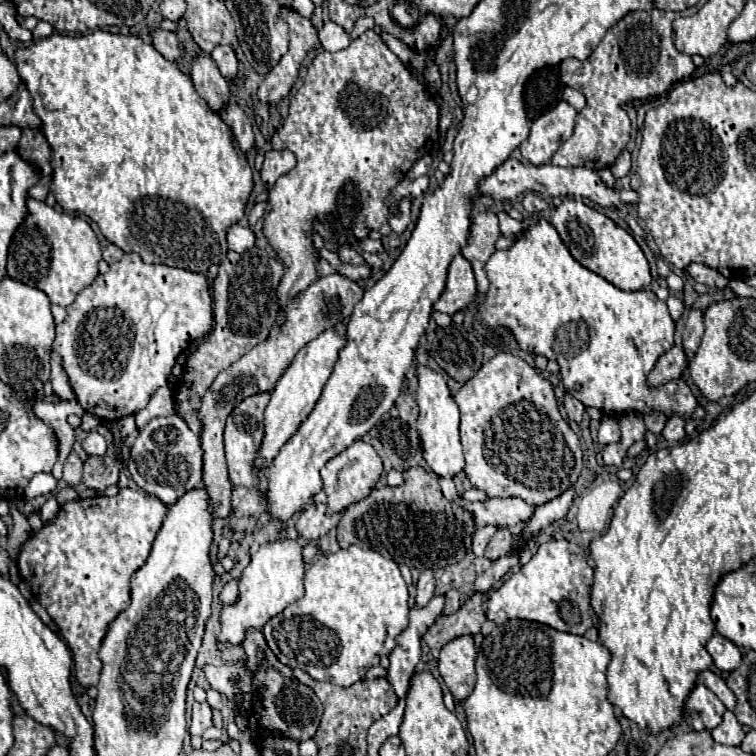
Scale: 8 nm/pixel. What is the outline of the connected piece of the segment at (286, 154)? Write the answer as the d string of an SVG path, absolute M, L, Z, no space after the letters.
M269 150L265 152L265 162L261 170L261 178L267 188L273 188L279 176L287 174L295 166L295 154L289 150Z

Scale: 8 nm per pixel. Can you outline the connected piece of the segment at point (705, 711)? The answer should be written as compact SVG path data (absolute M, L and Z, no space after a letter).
M697 684L685 702L683 718L693 730L713 730L721 724L725 710L725 704L707 686Z

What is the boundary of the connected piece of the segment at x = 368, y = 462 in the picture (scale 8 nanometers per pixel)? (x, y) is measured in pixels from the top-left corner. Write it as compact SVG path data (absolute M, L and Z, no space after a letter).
M355 440L347 450L343 450L341 454L337 454L335 458L331 458L323 468L321 468L321 478L323 478L323 490L327 492L327 506L329 512L339 512L345 510L347 506L351 506L355 500L361 500L363 496L367 496L367 492L371 492L371 488L375 486L375 482L379 480L383 472L383 462L377 456L375 448L363 440Z

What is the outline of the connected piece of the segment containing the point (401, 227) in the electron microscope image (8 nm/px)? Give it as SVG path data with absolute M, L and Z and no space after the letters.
M401 200L401 202L399 202L399 216L391 216L391 218L389 218L389 226L391 226L391 230L393 230L395 234L401 234L401 232L407 230L407 226L409 226L409 222L411 222L410 214L411 202L409 202L409 200Z

